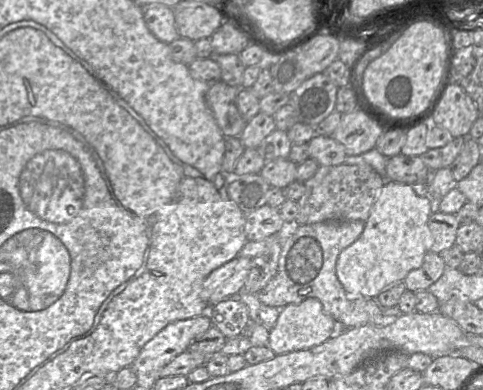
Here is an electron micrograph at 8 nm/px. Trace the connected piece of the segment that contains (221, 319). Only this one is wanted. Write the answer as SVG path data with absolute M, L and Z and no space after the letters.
M222 300L207 314L227 339L243 335L249 327L249 310L241 300Z

